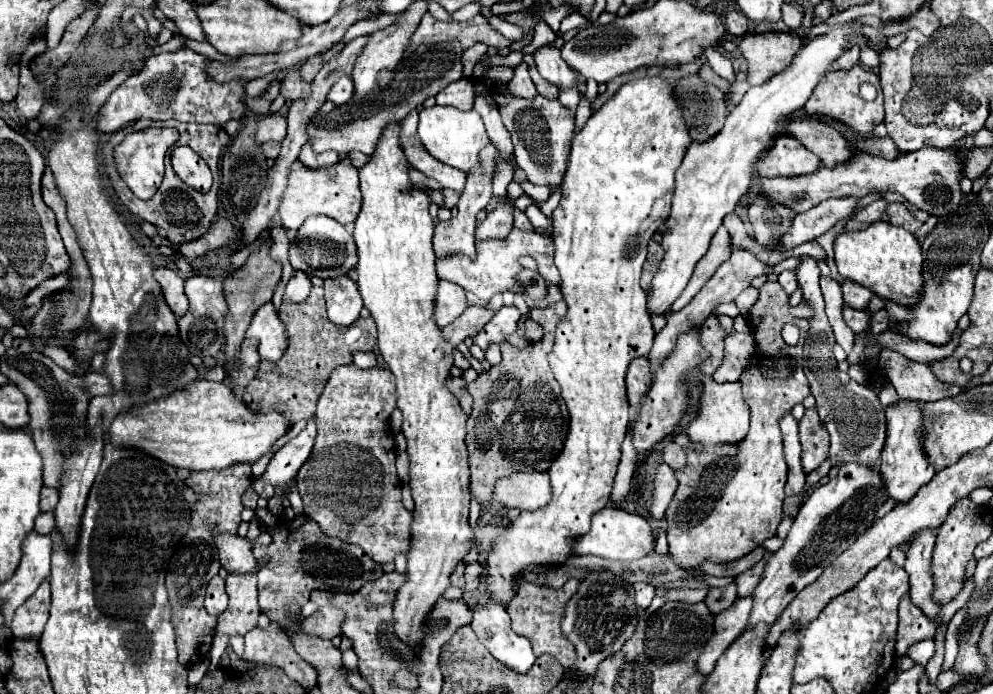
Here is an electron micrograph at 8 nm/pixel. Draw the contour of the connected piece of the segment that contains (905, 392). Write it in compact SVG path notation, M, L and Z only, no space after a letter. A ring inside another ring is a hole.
M881 348L883 372L889 376L889 382L895 386L897 394L905 400L943 400L947 396L957 396L959 386L947 386L937 380L927 364L905 360L899 352Z

